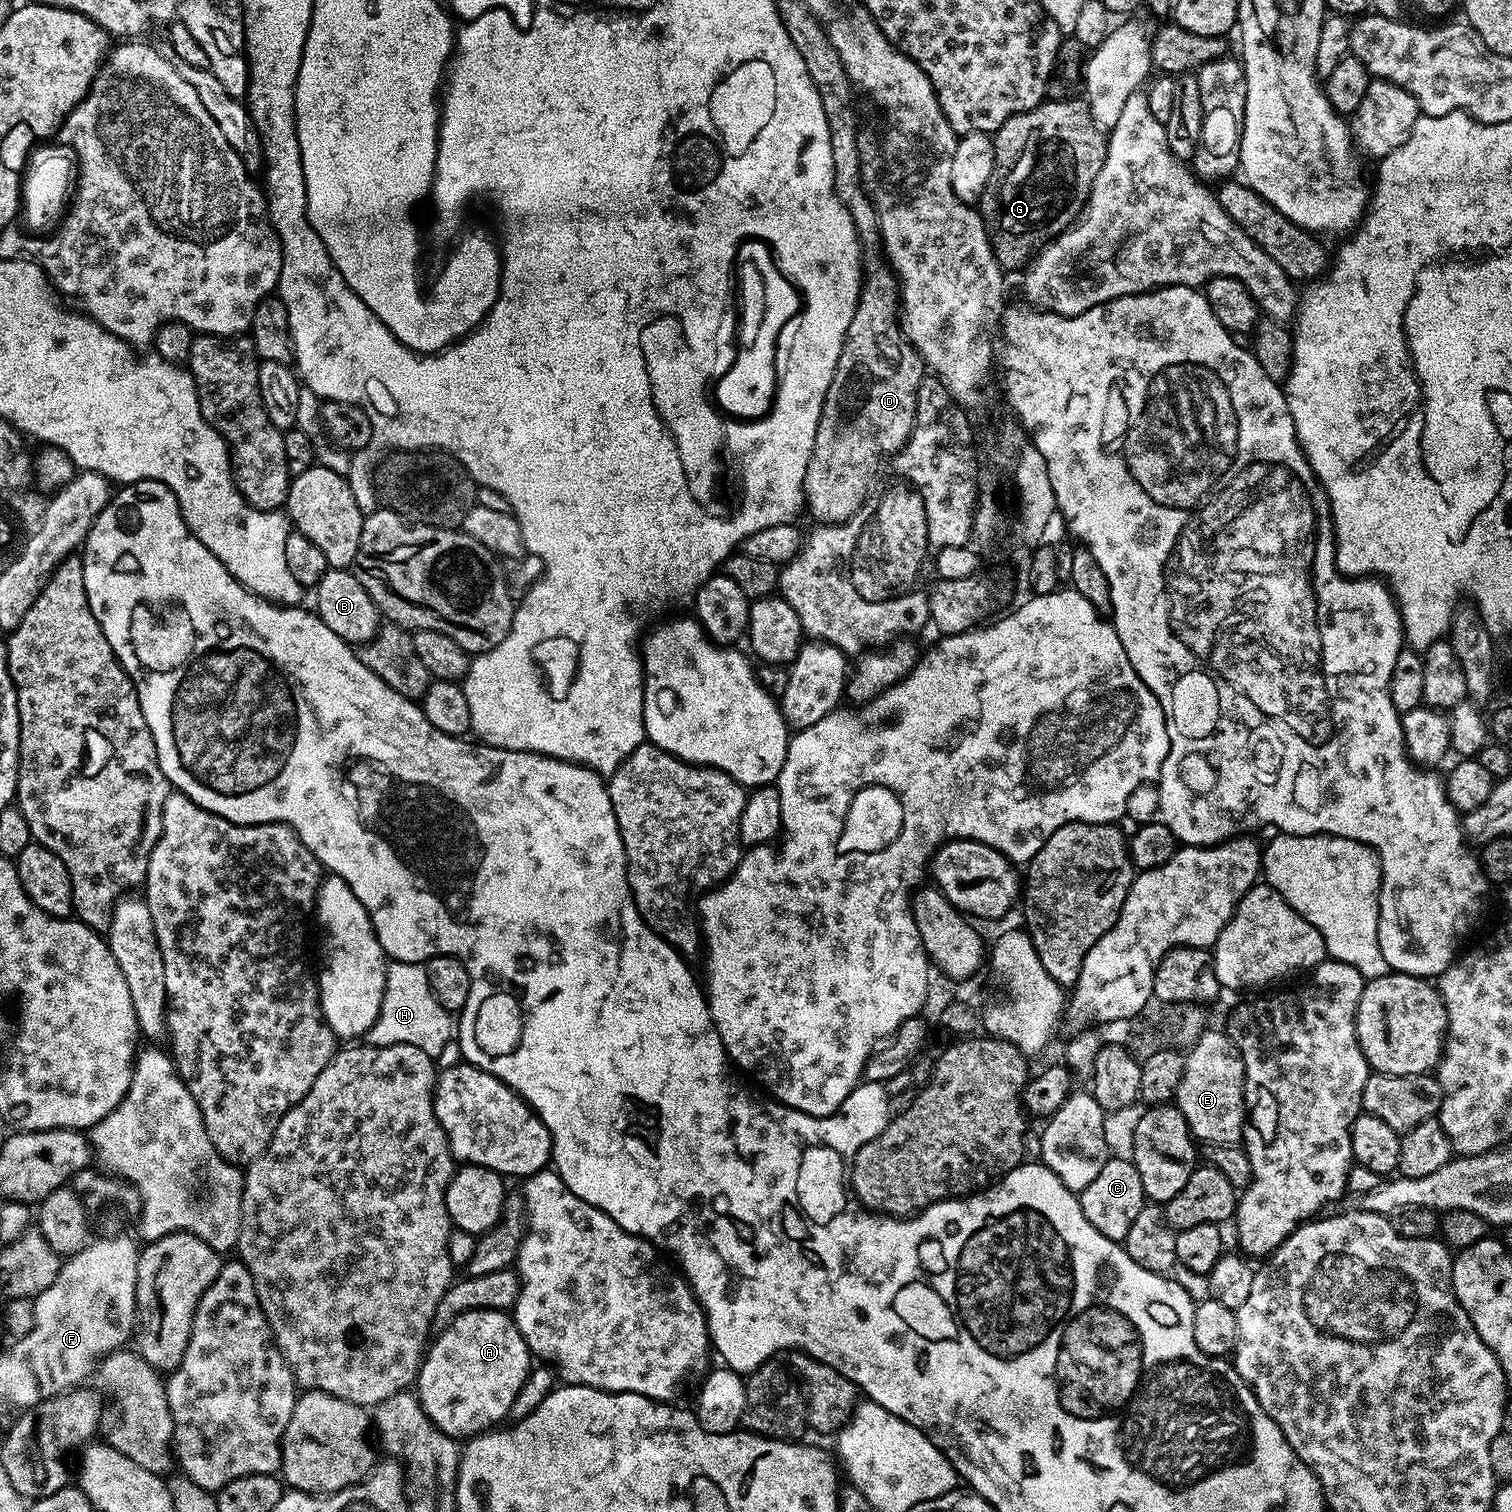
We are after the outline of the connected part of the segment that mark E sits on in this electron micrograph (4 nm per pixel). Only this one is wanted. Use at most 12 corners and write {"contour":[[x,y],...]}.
{"contour":[[1227,1031],[1187,1049],[1175,1105],[1205,1145],[1244,1139],[1244,1063]]}

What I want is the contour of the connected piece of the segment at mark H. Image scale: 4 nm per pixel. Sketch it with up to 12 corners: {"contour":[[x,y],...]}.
{"contour":[[389,963],[366,1040],[418,1046],[439,1058],[453,1013],[423,963]]}

